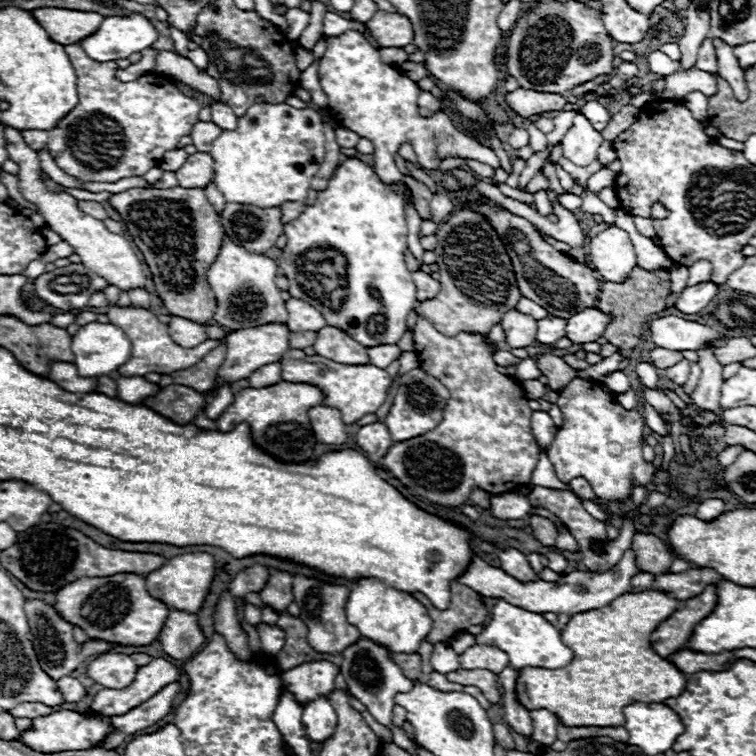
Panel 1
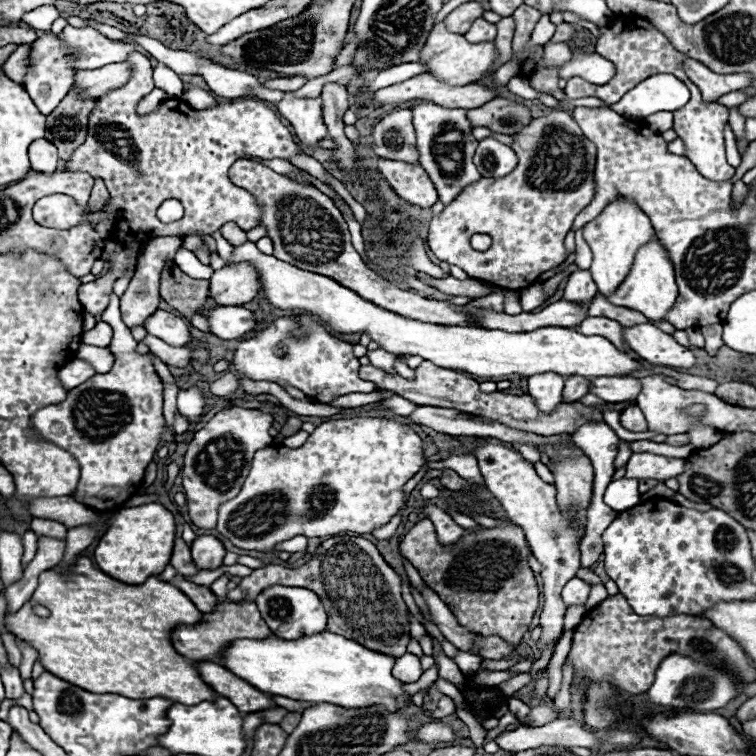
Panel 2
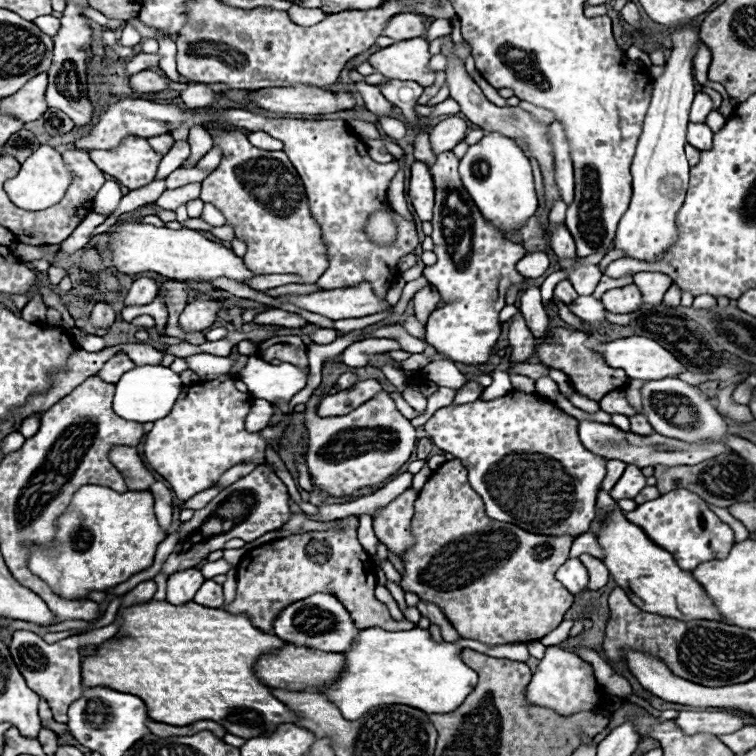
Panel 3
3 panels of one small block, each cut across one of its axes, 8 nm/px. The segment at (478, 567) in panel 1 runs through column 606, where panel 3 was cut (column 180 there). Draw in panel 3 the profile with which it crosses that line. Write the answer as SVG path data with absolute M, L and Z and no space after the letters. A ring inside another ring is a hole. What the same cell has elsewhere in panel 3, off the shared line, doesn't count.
M188 568L182 572L176 572L168 578L168 596L166 600L170 600L172 604L184 604L194 600L194 594L198 592L200 584L204 582L204 576L198 568Z

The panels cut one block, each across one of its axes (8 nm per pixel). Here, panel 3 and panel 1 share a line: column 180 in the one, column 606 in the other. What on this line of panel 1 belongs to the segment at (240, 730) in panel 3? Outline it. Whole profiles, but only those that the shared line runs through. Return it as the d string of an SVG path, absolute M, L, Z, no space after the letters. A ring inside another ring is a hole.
M626 592L624 596L612 600L608 606L602 606L602 608L596 608L596 610L588 610L588 612L580 612L580 614L574 614L570 618L570 622L566 624L566 628L562 630L562 636L564 636L564 644L568 644L568 648L572 648L574 652L574 658L568 666L564 668L556 668L556 670L548 670L548 668L522 668L520 674L518 674L518 680L516 680L516 696L520 700L520 704L526 708L526 710L540 710L540 708L546 708L550 710L552 714L558 716L558 720L564 724L564 726L624 726L626 718L624 718L624 706L628 704L634 704L634 702L654 702L654 704L664 704L668 698L676 698L684 688L686 688L686 678L680 676L680 672L676 672L676 668L672 668L672 664L668 664L666 658L660 658L652 652L650 648L650 634L652 630L656 630L656 626L660 622L664 622L674 610L678 608L678 600L672 600L670 596L664 596L662 592Z

